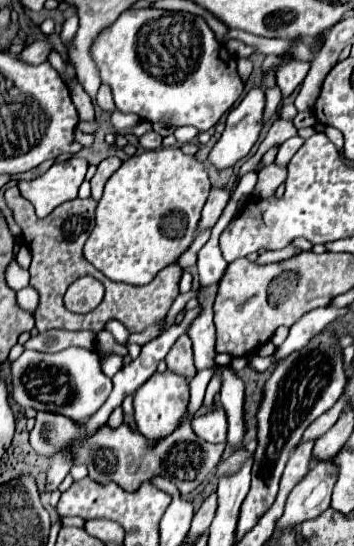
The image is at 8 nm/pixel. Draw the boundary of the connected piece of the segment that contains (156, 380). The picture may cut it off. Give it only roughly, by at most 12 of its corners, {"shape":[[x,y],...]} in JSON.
{"shape":[[155,373],[135,393],[135,429],[153,447],[187,417],[189,385]]}

